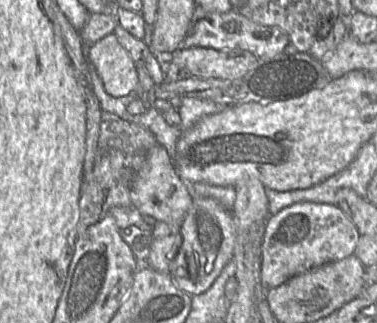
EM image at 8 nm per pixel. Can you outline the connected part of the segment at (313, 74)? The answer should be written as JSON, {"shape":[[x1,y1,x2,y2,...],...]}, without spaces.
{"shape":[[293,48,286,49,271,59,258,59,257,64,245,75,237,79,203,79,195,76,171,83,156,86,157,99,174,97,194,97,233,106,248,102,268,104,302,95,310,90,326,86,333,78,319,60,308,52,297,52]]}

